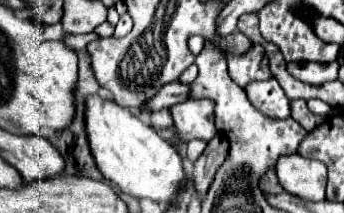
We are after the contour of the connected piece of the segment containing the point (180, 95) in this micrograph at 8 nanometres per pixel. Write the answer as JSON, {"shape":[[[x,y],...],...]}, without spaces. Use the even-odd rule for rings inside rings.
{"shape":[[[171,82],[167,86],[161,86],[159,88],[159,94],[155,94],[155,98],[147,100],[145,102],[145,110],[139,112],[141,116],[149,116],[151,112],[157,112],[157,110],[163,110],[163,108],[171,108],[179,102],[185,102],[189,96],[189,86],[181,84],[181,82]]]}

